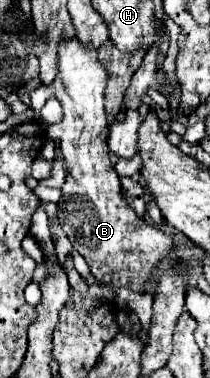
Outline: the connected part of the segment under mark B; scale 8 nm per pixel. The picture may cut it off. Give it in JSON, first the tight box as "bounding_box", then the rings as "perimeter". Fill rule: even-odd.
{"bounding_box":[29,34,173,292],"perimeter":[[[63,34],[59,42],[59,72],[53,84],[29,92],[34,118],[46,101],[55,96],[63,106],[63,122],[49,126],[51,140],[61,142],[61,152],[67,164],[67,180],[57,203],[58,219],[63,232],[89,264],[93,276],[109,286],[127,286],[145,292],[149,272],[163,260],[173,246],[171,234],[149,226],[125,202],[123,188],[115,168],[109,162],[109,122],[105,118],[105,82],[109,80],[105,66],[97,58],[97,48],[83,44],[79,38]]]}

